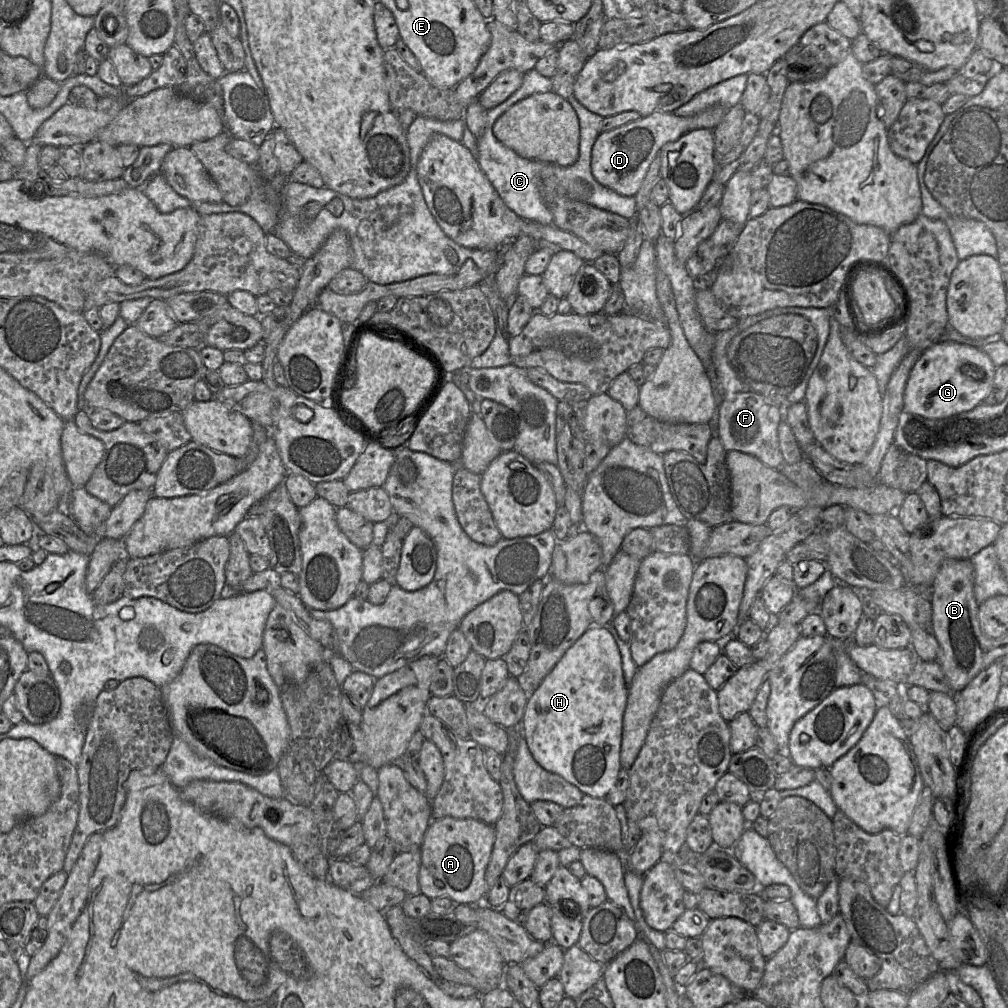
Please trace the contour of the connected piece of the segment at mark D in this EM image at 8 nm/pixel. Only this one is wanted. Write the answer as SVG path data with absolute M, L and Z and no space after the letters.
M714 105L686 117L675 115L673 112L654 112L614 129L600 132L592 148L592 174L601 185L621 195L635 197L651 162L667 143L695 129L713 130L727 111L728 109L721 105Z

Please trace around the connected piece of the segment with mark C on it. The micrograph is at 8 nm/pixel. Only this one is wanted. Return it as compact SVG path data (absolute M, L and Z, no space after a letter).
M536 69L525 72L521 86L504 102L487 111L486 127L481 137L477 140L476 152L476 159L480 168L505 204L521 218L541 224L552 224L553 216L541 196L540 165L553 163L521 157L494 136L493 125L500 115L518 101L535 93L549 91L552 91L551 78L541 75Z

